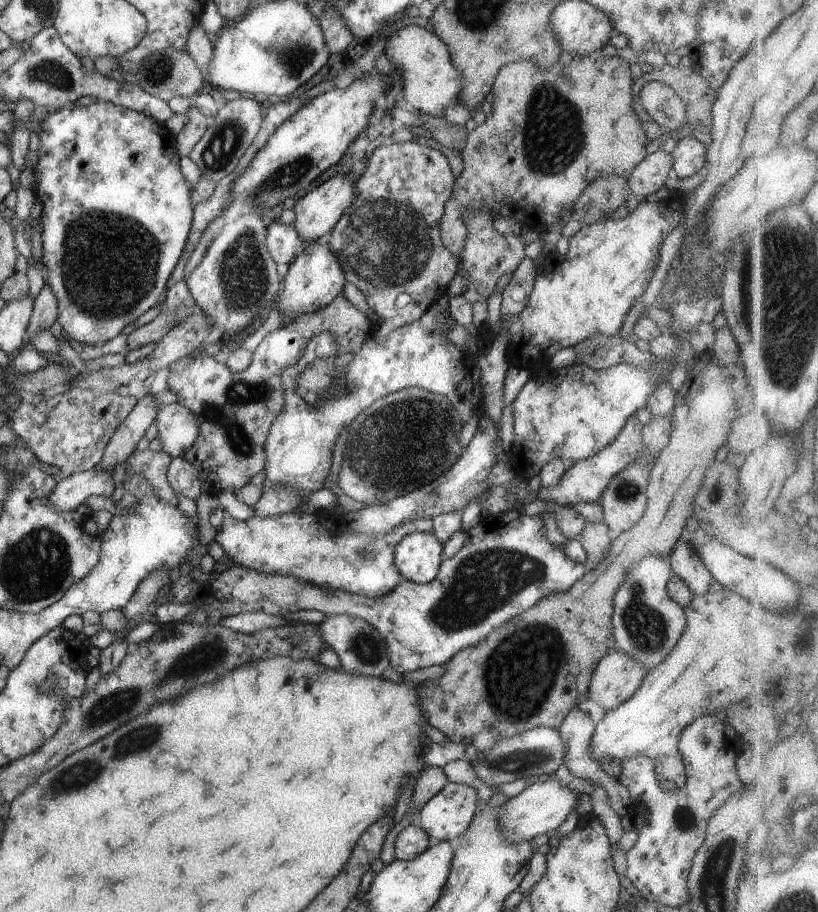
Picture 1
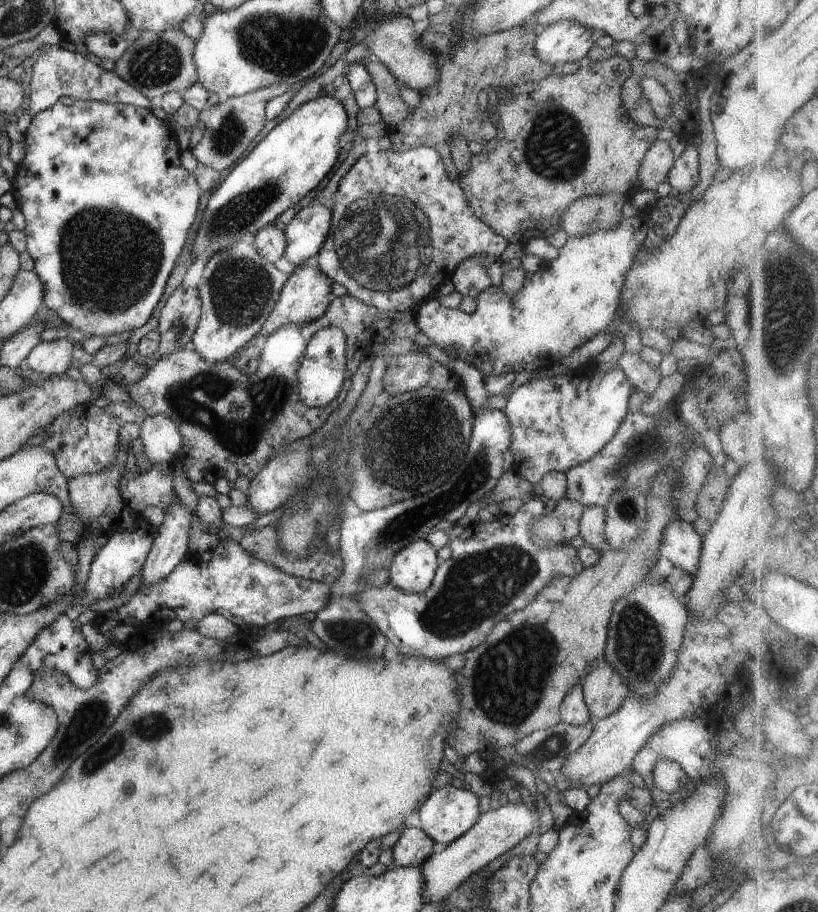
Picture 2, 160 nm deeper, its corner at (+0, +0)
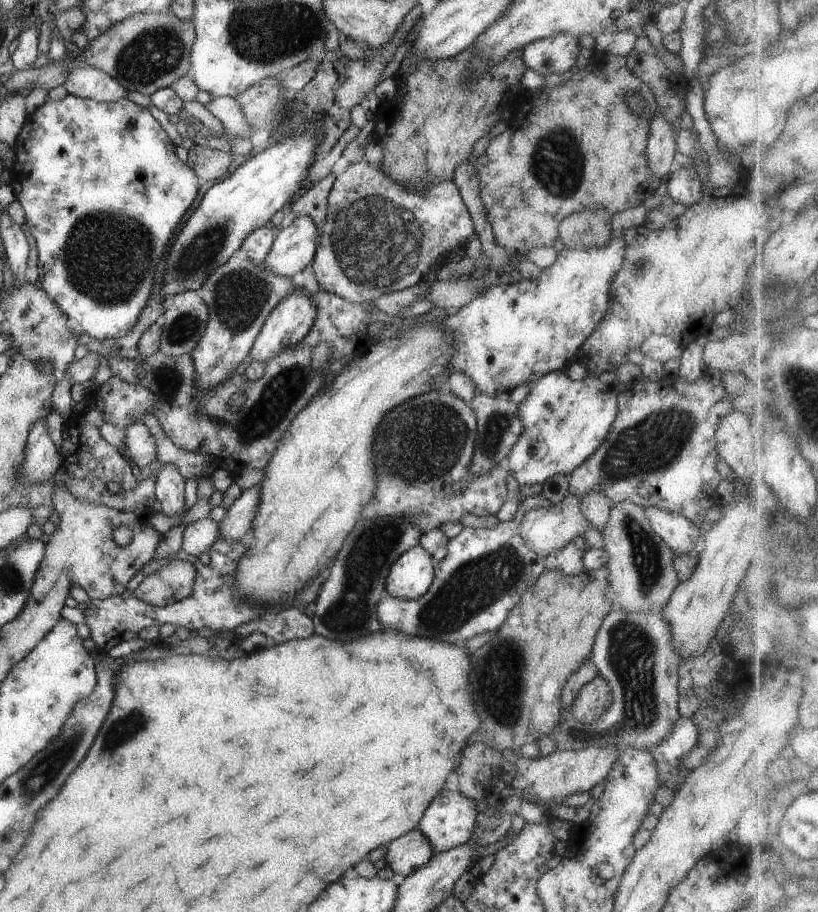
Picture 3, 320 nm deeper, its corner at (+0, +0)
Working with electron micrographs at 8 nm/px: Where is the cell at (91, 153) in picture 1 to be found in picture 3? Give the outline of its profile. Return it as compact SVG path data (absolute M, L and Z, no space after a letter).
M69 94L62 100L47 100L27 115L22 130L12 145L14 162L11 165L12 174L9 184L13 188L15 199L24 208L25 222L28 224L32 240L36 242L39 261L37 270L34 272L35 281L67 314L68 326L74 332L86 333L100 340L115 339L124 336L136 324L140 311L146 309L148 297L152 294L150 289L166 256L166 248L170 246L170 240L174 238L174 232L182 224L188 208L198 198L198 188L201 184L194 169L178 159L175 147L176 145L172 143L149 109L128 98L100 102Z

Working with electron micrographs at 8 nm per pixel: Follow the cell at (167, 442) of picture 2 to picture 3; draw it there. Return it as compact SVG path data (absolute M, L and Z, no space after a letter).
M141 422L125 428L124 448L121 455L139 469L156 460L156 442L148 428Z

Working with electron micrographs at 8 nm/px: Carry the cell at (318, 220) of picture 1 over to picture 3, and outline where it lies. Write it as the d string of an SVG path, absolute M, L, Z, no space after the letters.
M298 217L294 219L286 228L279 230L270 250L267 252L266 258L261 264L267 271L286 279L302 272L306 266L311 264L311 260L314 258L318 248L318 244L314 242L318 229L310 217Z

